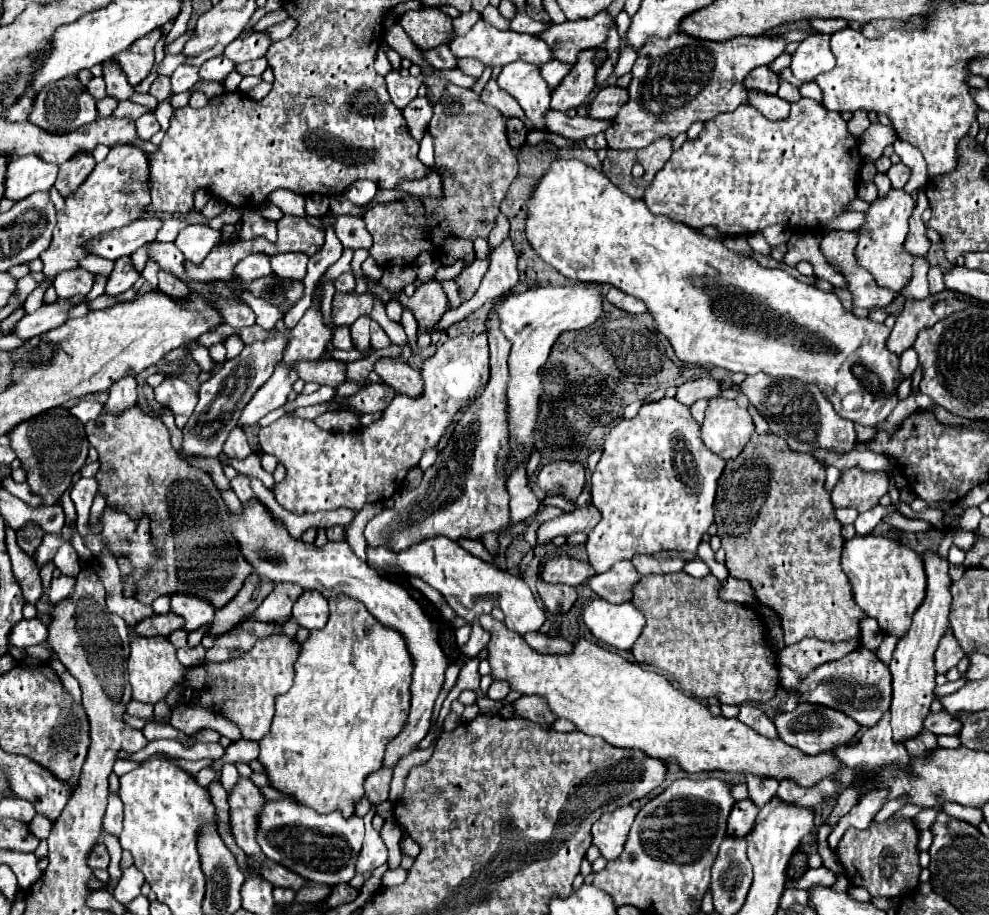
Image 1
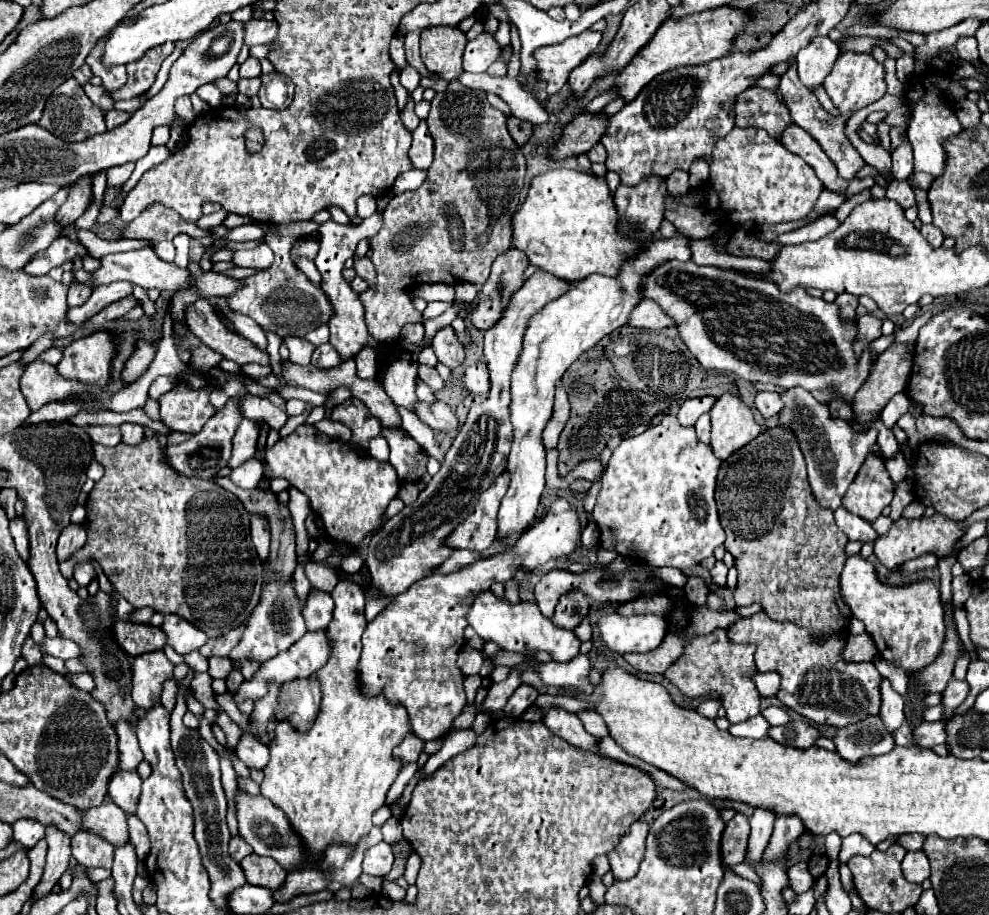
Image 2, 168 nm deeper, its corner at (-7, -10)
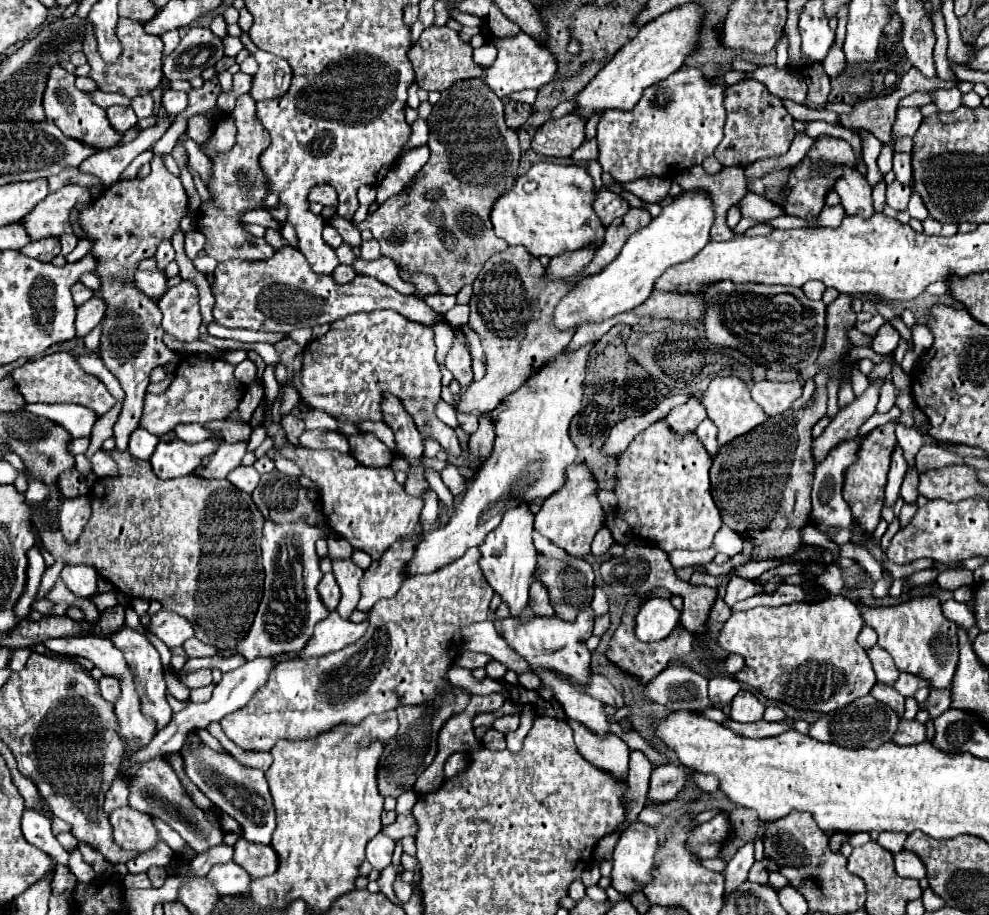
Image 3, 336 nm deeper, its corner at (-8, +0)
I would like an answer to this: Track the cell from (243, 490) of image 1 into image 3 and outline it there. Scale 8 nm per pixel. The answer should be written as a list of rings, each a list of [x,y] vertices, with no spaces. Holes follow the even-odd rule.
[[[264,521],[262,529],[262,565],[264,565],[264,597],[260,601],[258,613],[254,617],[252,629],[248,635],[238,641],[236,651],[252,661],[258,655],[278,655],[282,651],[300,651],[308,637],[312,637],[314,625],[328,615],[328,609],[322,605],[316,585],[322,577],[318,567],[318,555],[314,543],[324,537],[322,527],[310,527],[306,523],[276,525]]]

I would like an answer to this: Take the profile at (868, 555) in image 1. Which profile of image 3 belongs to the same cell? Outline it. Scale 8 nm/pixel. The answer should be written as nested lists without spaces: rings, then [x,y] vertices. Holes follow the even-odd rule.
[[[936,595],[914,597],[894,607],[868,607],[856,601],[856,607],[864,623],[878,633],[878,645],[890,653],[900,671],[920,675],[936,689],[950,685],[958,663],[958,625],[944,617]]]

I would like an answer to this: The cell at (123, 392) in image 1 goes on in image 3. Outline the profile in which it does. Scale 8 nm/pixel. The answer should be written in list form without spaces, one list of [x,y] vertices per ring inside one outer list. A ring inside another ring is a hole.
[[[138,425],[130,437],[130,443],[128,443],[128,451],[132,453],[134,459],[150,459],[150,455],[154,453],[158,445],[158,437],[148,433],[142,425]]]

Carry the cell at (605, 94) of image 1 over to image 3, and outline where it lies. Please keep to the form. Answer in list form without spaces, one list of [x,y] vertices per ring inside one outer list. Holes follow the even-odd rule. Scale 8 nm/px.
[[[578,113],[546,121],[532,139],[532,149],[548,157],[570,157],[586,139],[586,117]]]

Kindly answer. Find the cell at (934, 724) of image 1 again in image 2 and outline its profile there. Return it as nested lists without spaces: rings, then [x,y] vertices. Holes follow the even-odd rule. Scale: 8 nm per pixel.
[[[935,721],[935,723],[921,723],[913,729],[913,739],[915,739],[915,745],[919,747],[933,747],[933,745],[939,745],[939,743],[945,743],[945,731],[943,731],[945,723],[943,721]]]

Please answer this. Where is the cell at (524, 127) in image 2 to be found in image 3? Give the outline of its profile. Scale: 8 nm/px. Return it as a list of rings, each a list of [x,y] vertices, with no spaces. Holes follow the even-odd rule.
[[[506,101],[504,111],[506,111],[506,125],[510,129],[520,129],[520,125],[524,125],[524,121],[528,121],[528,117],[532,115],[530,105],[516,103],[516,101]]]

